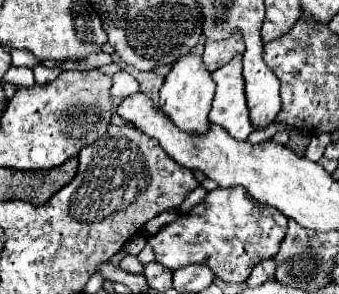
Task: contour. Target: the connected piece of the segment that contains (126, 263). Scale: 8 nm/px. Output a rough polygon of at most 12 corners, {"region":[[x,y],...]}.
{"region":[[126,255],[120,267],[128,273],[142,273],[144,265],[136,255]]}

